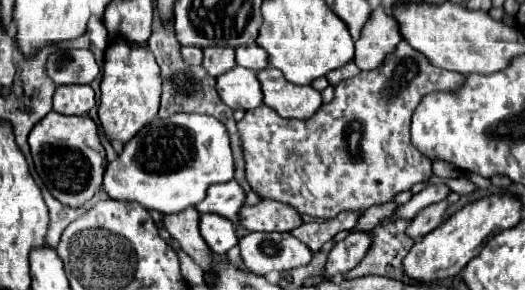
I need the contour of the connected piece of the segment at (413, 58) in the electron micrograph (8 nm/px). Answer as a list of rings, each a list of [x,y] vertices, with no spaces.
[[[402,40],[376,70],[360,72],[354,78],[342,80],[336,86],[334,100],[330,104],[322,104],[314,118],[288,120],[264,104],[246,112],[246,116],[238,122],[246,158],[246,178],[252,190],[256,190],[262,198],[290,204],[300,214],[316,216],[322,220],[334,218],[340,212],[364,212],[374,204],[390,202],[394,194],[410,190],[416,182],[424,182],[432,176],[430,158],[420,154],[420,150],[410,140],[410,124],[416,106],[426,94],[456,92],[464,86],[464,82],[466,78],[462,74],[432,66],[424,54]]]

